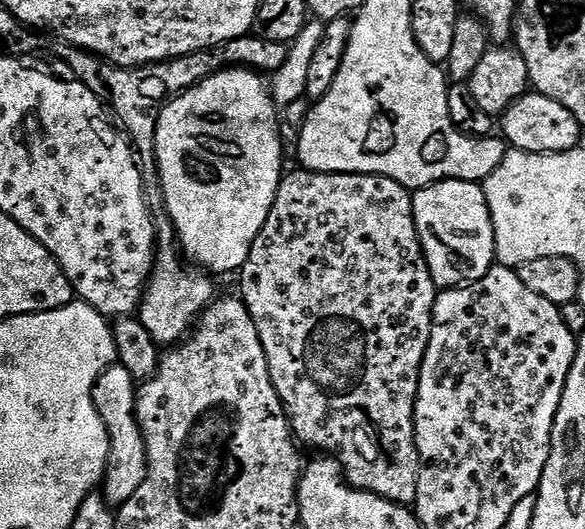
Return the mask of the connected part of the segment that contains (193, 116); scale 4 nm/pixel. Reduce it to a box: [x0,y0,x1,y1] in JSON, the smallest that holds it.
[155,67,285,273]

